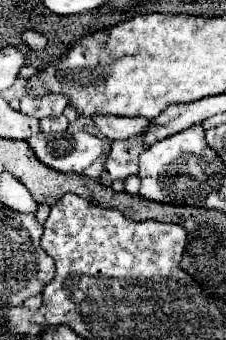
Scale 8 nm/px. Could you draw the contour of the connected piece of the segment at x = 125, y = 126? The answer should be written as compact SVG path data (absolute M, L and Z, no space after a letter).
M91 116L97 130L101 130L111 140L125 140L129 136L139 134L143 128L147 128L147 118L127 118L127 116Z

